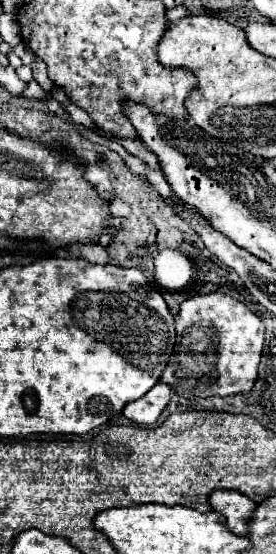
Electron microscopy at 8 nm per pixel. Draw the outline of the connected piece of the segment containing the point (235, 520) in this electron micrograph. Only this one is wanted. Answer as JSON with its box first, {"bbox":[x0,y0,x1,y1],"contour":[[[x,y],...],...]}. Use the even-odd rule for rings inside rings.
{"bbox":[209,491,257,535],"contour":[[[213,491],[209,503],[215,511],[227,517],[227,527],[233,533],[249,535],[249,519],[257,507],[255,501],[251,501],[247,495],[241,495],[239,491]]]}

